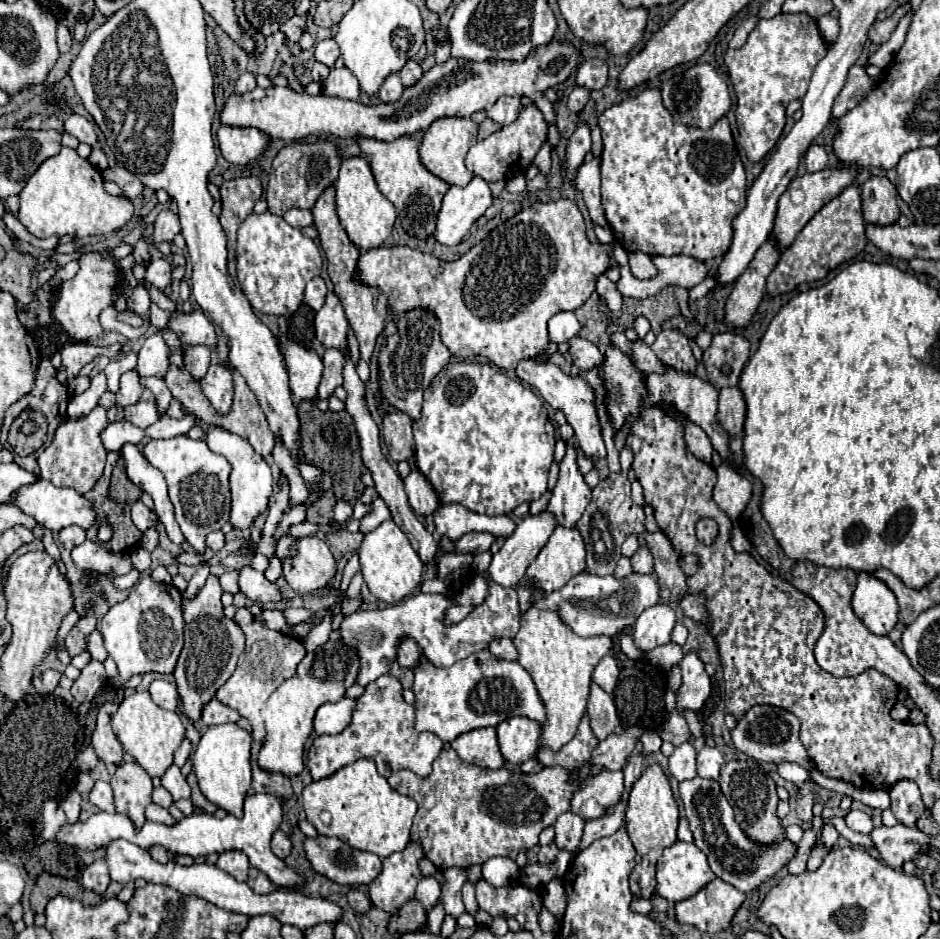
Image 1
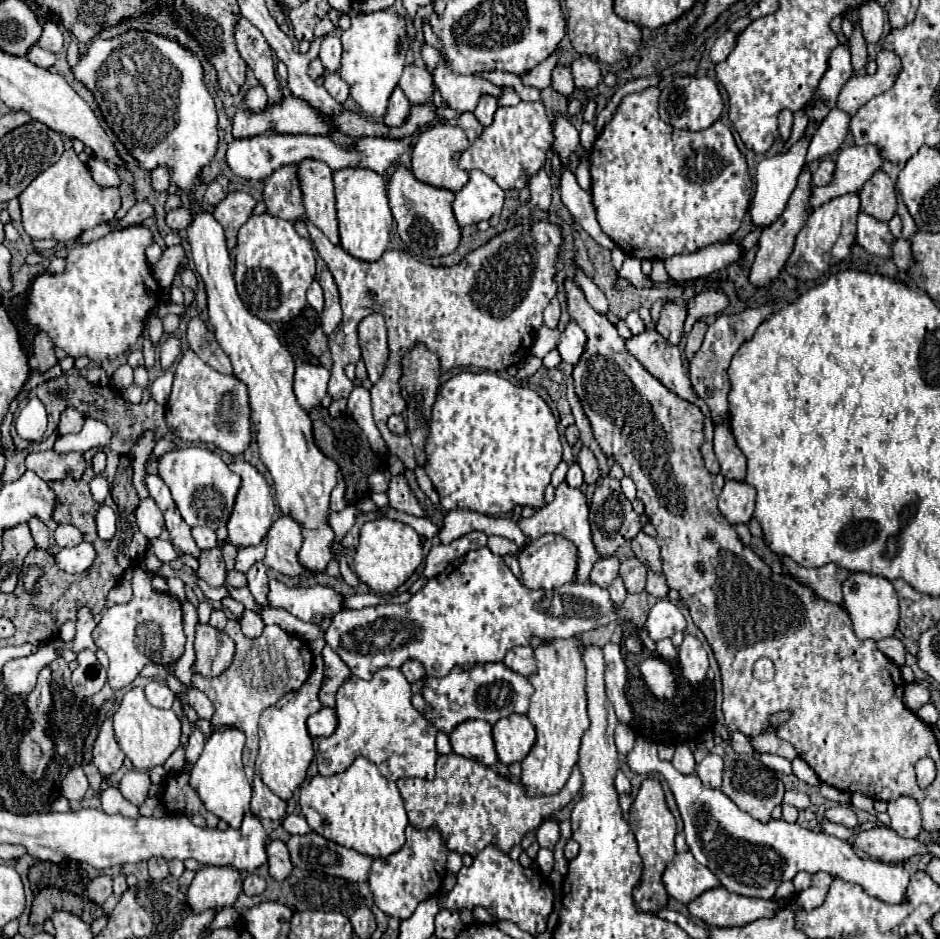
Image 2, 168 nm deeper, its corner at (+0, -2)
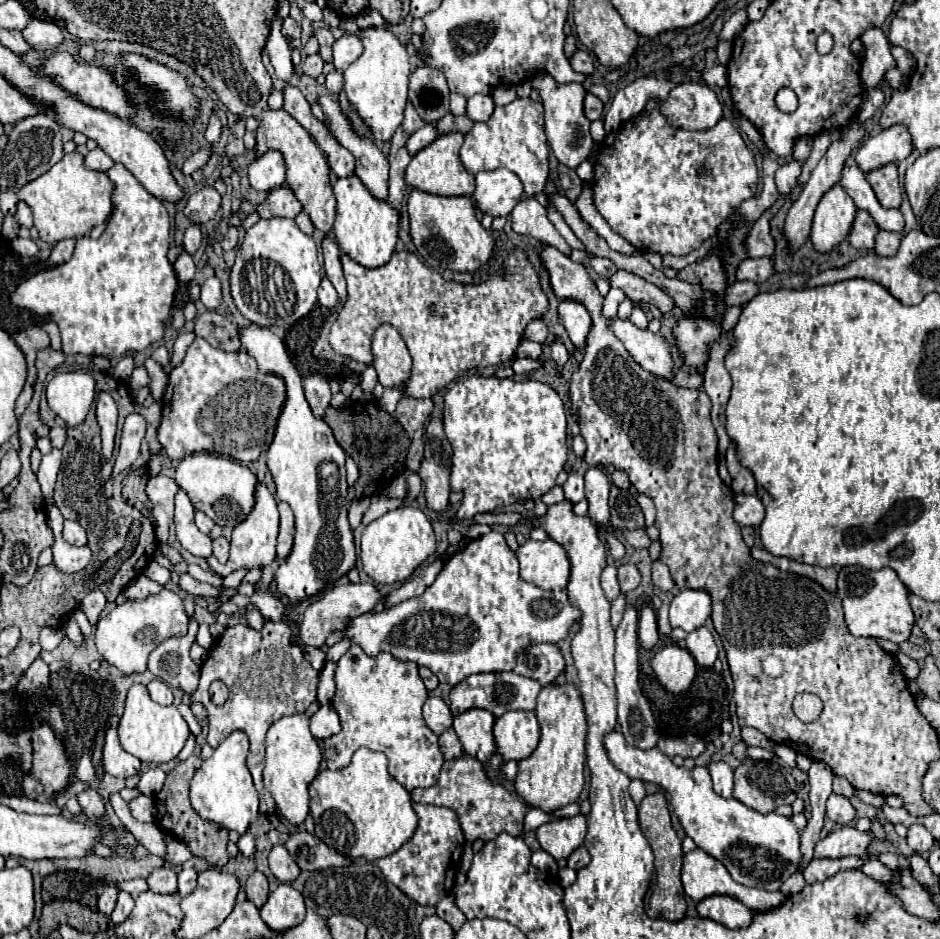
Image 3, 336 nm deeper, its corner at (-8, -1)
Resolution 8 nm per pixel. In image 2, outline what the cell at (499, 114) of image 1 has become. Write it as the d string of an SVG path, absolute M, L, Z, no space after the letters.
M482 95L476 109L474 109L474 115L476 119L482 123L482 125L492 125L494 121L494 113L498 109L498 99L496 97L490 97L490 95Z

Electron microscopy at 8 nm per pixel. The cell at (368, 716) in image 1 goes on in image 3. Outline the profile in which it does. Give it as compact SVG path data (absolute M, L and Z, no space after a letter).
M358 644L336 662L334 670L336 694L332 708L340 716L342 730L322 742L322 752L330 770L340 770L350 764L352 754L366 746L388 756L390 774L408 790L430 788L438 782L442 768L442 754L438 750L438 736L426 726L422 706L428 690L418 676L418 666L408 660L396 660L388 652L368 656Z

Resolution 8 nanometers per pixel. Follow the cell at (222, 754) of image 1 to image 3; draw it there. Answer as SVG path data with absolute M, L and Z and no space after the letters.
M232 732L214 754L202 762L190 782L190 802L194 812L226 830L236 830L238 834L244 834L258 816L258 792L246 768L246 754L248 736L244 732Z

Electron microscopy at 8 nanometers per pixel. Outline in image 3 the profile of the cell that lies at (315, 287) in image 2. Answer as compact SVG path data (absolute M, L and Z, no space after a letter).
M322 278L322 284L318 288L318 302L322 306L330 308L330 310L338 306L338 294L336 294L336 290L334 290L334 286L332 286L332 282L328 278Z

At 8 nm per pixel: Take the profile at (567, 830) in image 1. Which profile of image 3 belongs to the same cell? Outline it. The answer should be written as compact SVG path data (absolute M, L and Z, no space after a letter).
M584 846L576 848L576 850L568 856L568 866L570 866L572 870L580 870L580 868L584 868L588 862L590 862L590 854L588 854L588 850L586 850Z

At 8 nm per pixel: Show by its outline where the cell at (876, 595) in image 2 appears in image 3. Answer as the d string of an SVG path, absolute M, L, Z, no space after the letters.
M844 566L838 574L838 596L844 606L846 626L854 636L884 638L894 644L908 640L914 626L914 612L908 602L908 588L892 568L874 572L862 566Z

